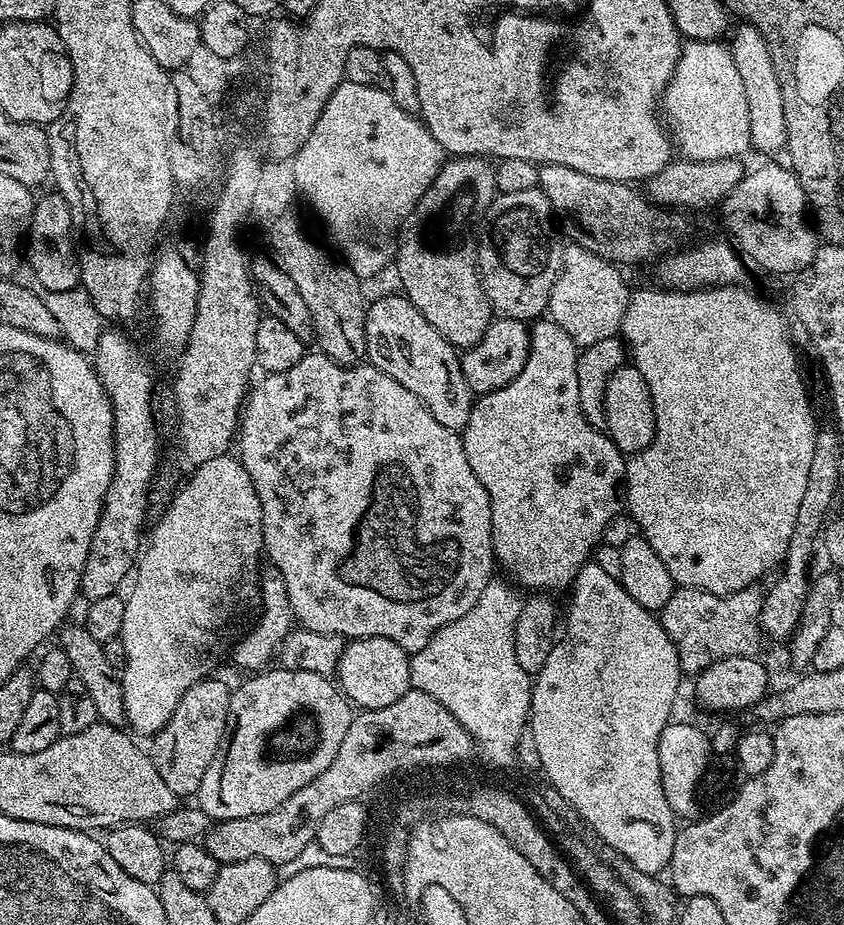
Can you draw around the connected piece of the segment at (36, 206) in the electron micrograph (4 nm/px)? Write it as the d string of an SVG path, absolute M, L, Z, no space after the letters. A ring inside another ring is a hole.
M51 190L32 205L32 220L26 233L28 260L26 266L34 274L37 285L44 292L70 290L80 284L80 261L78 248L74 243L72 211L59 191Z

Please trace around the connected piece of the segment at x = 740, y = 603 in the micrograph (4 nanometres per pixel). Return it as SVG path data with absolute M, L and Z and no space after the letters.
M753 586L719 596L697 588L677 587L658 615L660 624L678 650L681 673L699 674L722 658L751 656L757 651L755 648L762 641L760 607L764 601L761 589L758 589Z

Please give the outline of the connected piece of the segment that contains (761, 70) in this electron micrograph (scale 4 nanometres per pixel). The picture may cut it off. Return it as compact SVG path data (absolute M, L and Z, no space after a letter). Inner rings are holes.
M737 23L731 29L730 51L734 58L734 66L738 66L738 75L742 78L742 86L746 90L746 110L750 114L750 145L760 152L776 152L788 142L786 118L782 106L782 86L778 86L778 74L774 74L774 62L770 58L770 50L758 34L753 24Z

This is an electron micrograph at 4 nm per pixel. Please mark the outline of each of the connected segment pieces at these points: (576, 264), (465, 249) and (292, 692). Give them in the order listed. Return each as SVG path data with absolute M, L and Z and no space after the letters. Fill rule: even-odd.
M575 242L563 245L560 253L560 272L556 275L554 290L550 294L547 315L583 350L602 342L602 338L616 336L626 314L630 287L617 265L603 260L588 248Z
M458 156L445 159L440 173L426 194L412 208L412 213L404 220L398 232L398 243L394 248L394 268L400 279L403 295L418 306L418 310L452 343L457 350L473 348L480 341L482 334L492 324L494 313L484 293L480 281L480 271L476 269L474 251L474 233L484 219L485 210L492 205L498 193L496 191L496 170L491 159L482 156Z
M272 666L267 670L249 675L247 679L248 681L240 689L232 692L224 737L214 754L214 762L210 762L210 767L207 768L206 775L202 778L202 786L198 793L199 808L216 822L234 818L250 818L254 814L266 814L270 810L282 806L282 802L286 802L286 798L290 798L290 794L294 794L298 790L302 790L302 786L314 782L314 778L318 778L318 774L322 774L322 770L326 770L326 766L330 766L330 762L334 762L334 754L338 754L338 746L342 746L342 738L346 738L346 730L354 715L353 705L344 692L329 677L322 674L310 674L310 670L290 670Z

